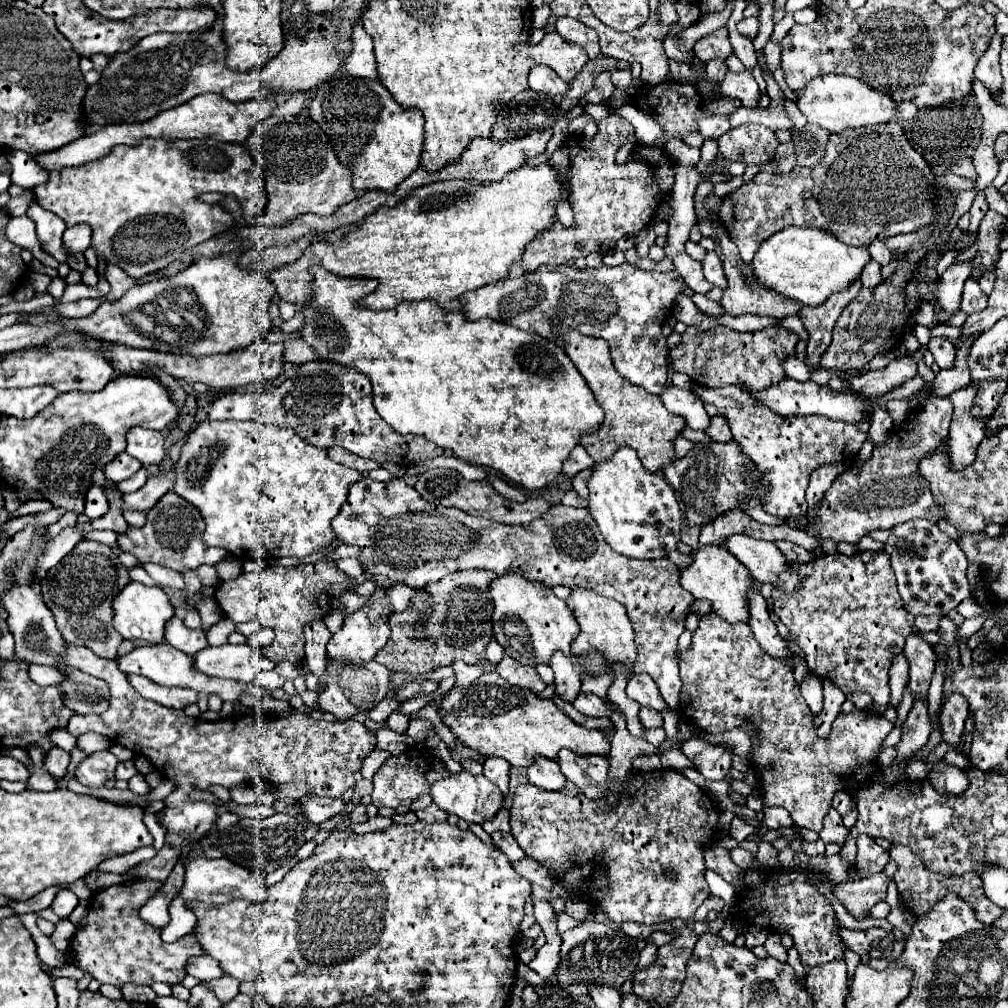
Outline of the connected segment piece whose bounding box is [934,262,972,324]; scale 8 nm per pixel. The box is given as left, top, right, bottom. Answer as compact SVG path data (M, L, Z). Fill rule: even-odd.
M964 262L964 264L948 266L946 272L940 276L936 302L934 302L938 324L946 324L952 318L952 314L958 312L960 298L962 298L962 286L966 278L970 278L970 272L972 272L972 262Z

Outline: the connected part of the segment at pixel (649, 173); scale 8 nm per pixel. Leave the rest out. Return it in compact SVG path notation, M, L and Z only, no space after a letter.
M606 116L596 122L598 132L594 138L584 138L570 134L566 138L566 148L570 156L572 192L568 202L574 212L576 226L566 228L560 220L552 222L540 238L534 238L528 248L524 248L520 264L512 266L508 278L518 278L522 274L534 272L540 264L566 264L568 258L588 256L590 252L608 254L622 236L636 236L640 230L648 228L658 204L672 190L672 160L660 146L640 146L630 152L624 164L616 164L616 152L632 136L632 126L628 120L618 116Z

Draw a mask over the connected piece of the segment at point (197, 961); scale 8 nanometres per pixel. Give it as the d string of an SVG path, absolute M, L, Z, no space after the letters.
M208 954L198 956L198 958L192 958L188 962L188 968L186 970L188 970L190 976L196 976L202 982L210 982L210 980L216 980L216 978L222 978L224 976L224 970L220 968L220 964L214 958L210 958Z

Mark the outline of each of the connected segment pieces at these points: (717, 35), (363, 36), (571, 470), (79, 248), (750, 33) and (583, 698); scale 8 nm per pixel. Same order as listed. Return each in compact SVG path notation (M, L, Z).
M718 28L716 32L700 38L694 44L694 50L702 62L710 62L714 58L728 58L732 54L732 46L728 40L728 30Z
M354 26L354 34L352 34L352 42L354 48L352 52L344 58L344 68L350 76L358 76L358 78L372 78L378 80L378 72L376 72L376 60L374 60L374 52L372 52L372 38L364 32L362 26Z
M576 446L570 454L570 458L564 462L564 474L568 478L574 478L574 474L578 474L584 468L592 468L596 462L582 450L582 446Z
M84 224L70 226L64 232L64 244L70 252L84 252L90 246L90 236L92 236L90 226L84 226Z
M742 18L738 22L738 32L750 40L754 40L754 36L758 34L758 18Z
M578 694L578 698L574 700L574 708L584 714L584 716L592 716L592 718L610 718L612 716L612 708L606 700L602 700L596 694Z

